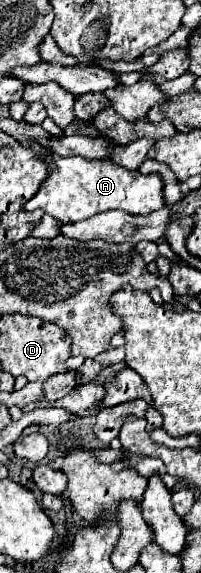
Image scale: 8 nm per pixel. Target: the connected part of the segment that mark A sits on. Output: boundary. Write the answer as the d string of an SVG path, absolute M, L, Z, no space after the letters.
M54 155L54 165L56 169L48 173L38 193L24 205L26 211L42 209L62 223L78 223L108 209L122 209L126 213L146 215L164 207L162 177L158 173L142 175L138 171L118 167L116 163L108 163L106 159L92 161L84 157L60 155Z

